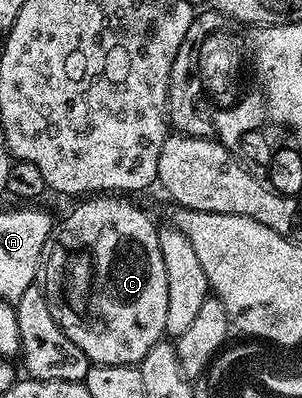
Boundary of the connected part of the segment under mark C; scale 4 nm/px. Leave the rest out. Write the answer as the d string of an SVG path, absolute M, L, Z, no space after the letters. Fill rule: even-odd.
M91 195L80 200L79 205L63 222L56 224L51 230L49 239L43 248L43 260L41 262L41 284L43 294L53 311L53 319L85 351L85 355L90 359L92 365L133 365L138 366L140 361L149 355L149 351L156 343L164 340L167 328L165 327L165 310L169 308L169 287L165 283L165 262L161 260L161 243L159 242L159 229L151 222L151 217L143 209L138 209L134 205L134 200L123 195Z

